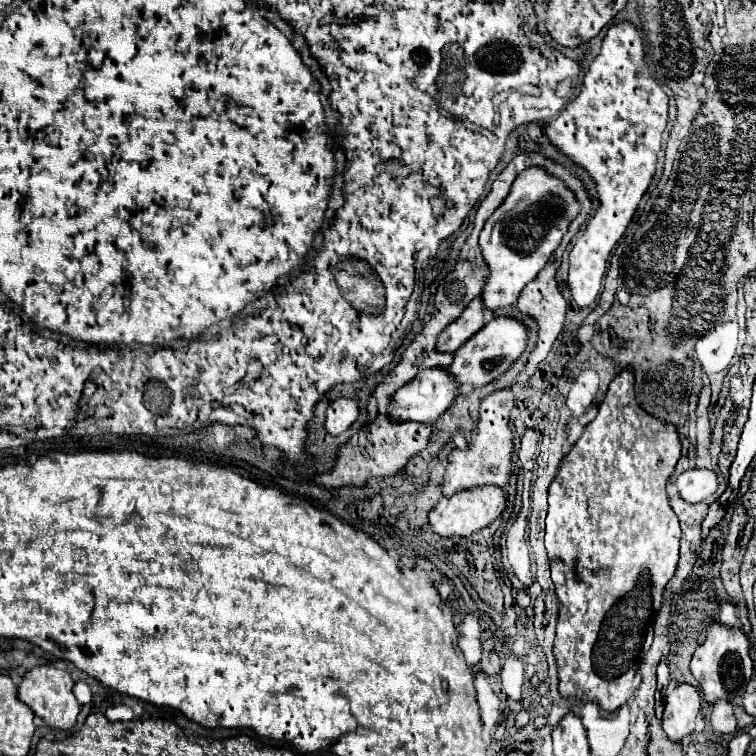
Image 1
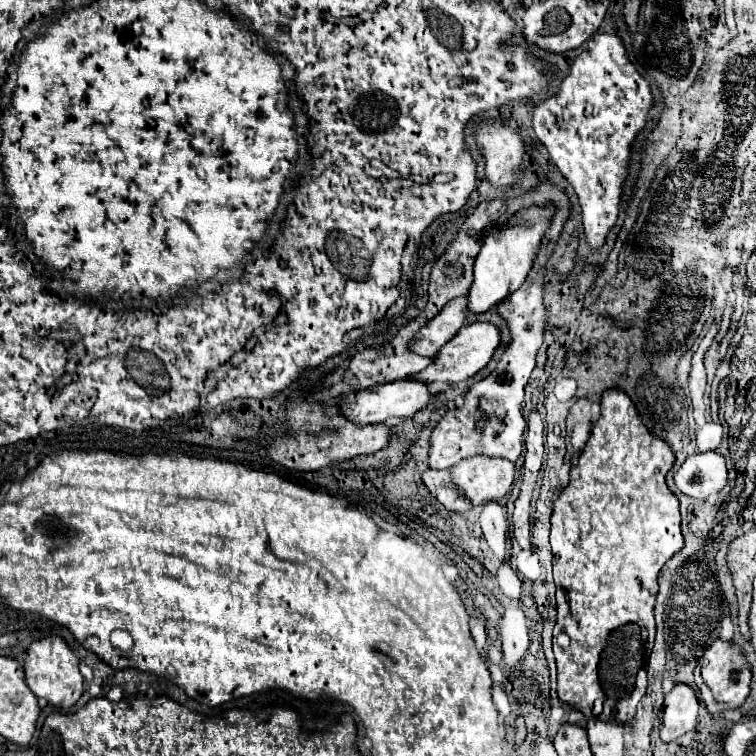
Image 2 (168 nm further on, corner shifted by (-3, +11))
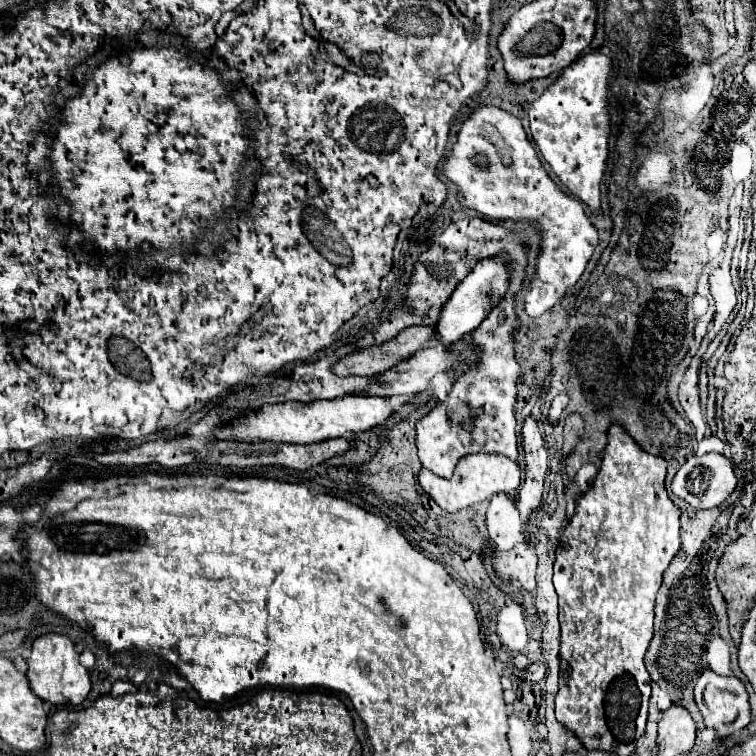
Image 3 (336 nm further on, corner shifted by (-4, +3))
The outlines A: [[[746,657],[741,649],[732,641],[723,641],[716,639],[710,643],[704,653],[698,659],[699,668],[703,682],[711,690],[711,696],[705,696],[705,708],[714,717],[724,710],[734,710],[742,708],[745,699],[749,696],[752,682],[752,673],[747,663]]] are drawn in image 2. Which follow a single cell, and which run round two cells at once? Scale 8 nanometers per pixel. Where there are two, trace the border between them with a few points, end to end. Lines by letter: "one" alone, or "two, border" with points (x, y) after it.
A: one

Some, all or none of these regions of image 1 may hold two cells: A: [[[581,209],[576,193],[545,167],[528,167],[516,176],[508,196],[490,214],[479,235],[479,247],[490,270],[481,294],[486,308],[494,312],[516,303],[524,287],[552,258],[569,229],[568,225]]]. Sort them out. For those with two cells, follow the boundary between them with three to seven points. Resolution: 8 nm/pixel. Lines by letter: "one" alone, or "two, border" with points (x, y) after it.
A: one

